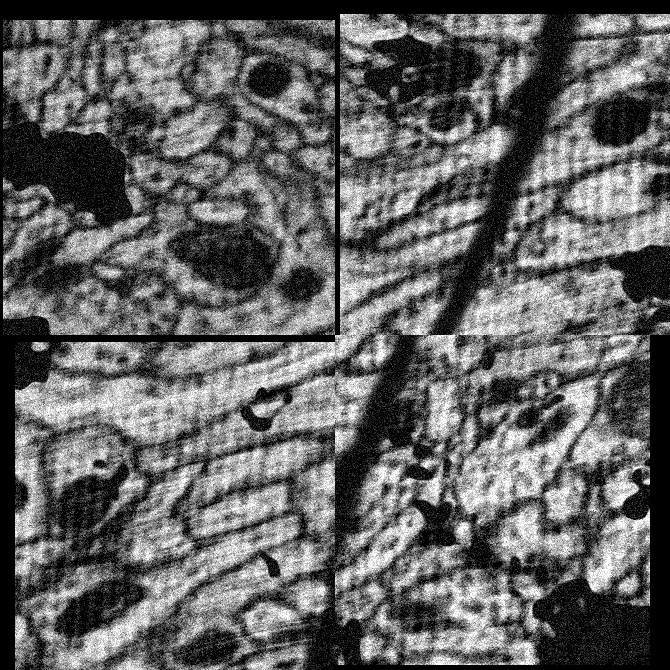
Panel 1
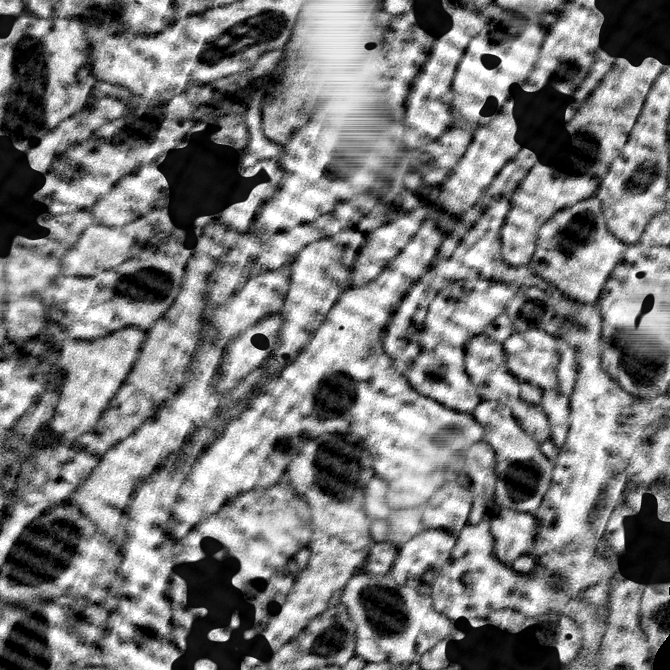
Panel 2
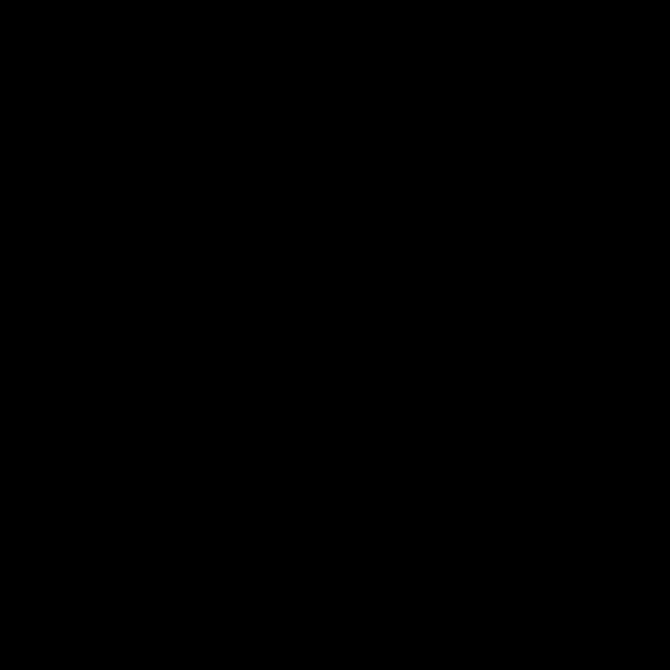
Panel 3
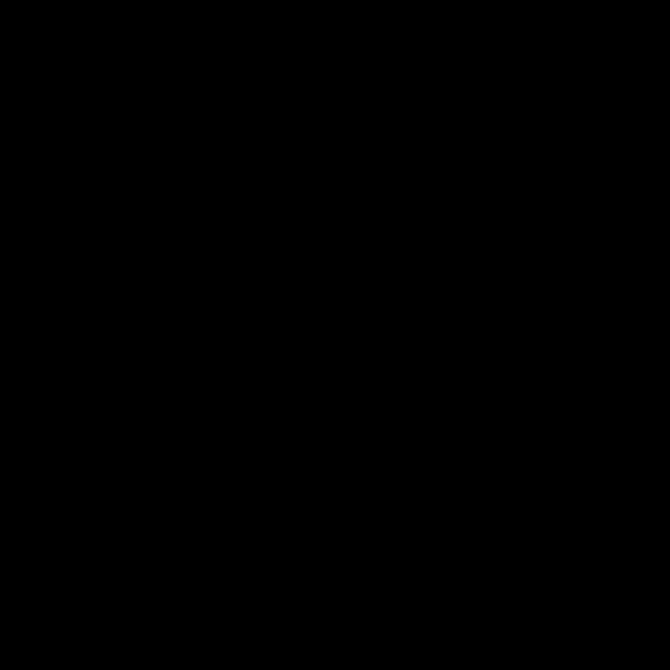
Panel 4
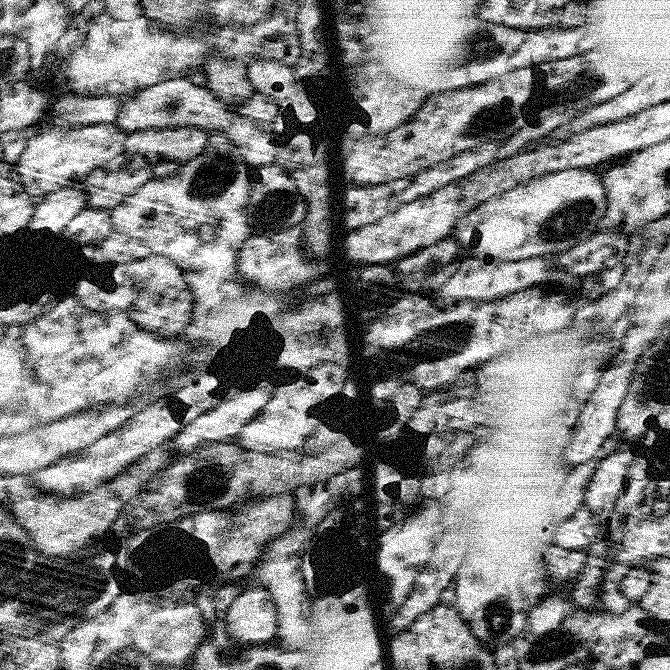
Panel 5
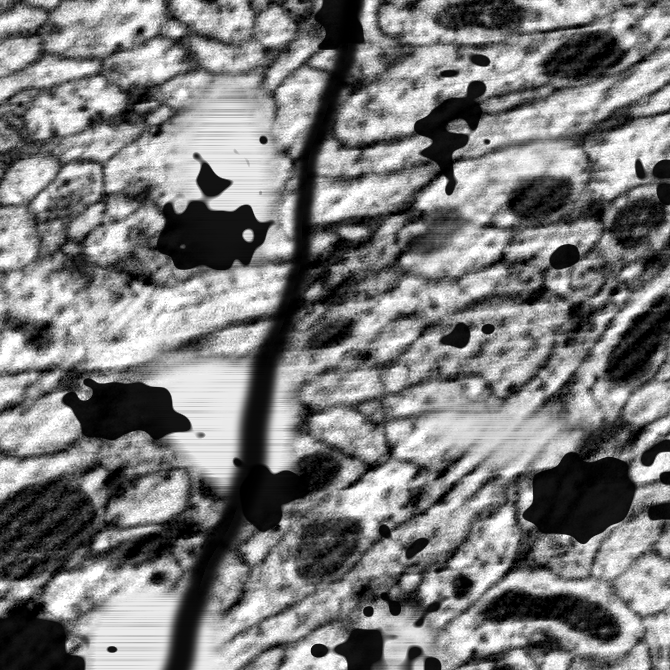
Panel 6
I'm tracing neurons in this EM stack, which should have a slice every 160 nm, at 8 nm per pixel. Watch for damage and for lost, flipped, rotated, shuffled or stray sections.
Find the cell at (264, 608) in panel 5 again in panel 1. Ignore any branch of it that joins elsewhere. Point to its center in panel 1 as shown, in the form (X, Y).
(312, 596)

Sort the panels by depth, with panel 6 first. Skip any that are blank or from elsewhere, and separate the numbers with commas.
6, 5, 2, 1

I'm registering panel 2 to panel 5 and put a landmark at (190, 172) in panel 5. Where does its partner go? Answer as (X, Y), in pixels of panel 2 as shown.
(458, 457)

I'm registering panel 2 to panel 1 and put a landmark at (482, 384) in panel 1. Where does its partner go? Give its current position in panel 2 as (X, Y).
(266, 110)

